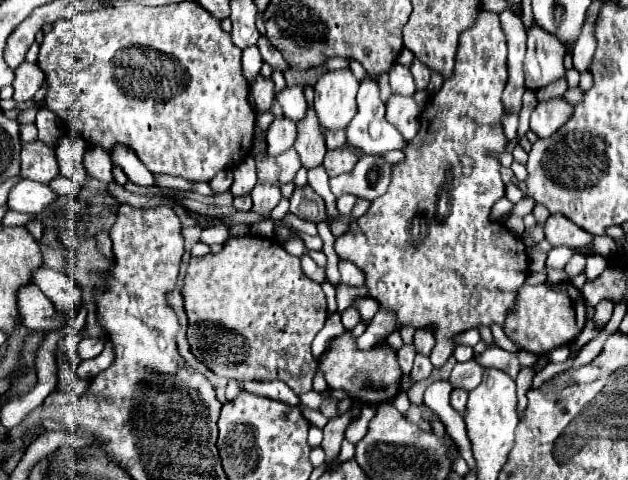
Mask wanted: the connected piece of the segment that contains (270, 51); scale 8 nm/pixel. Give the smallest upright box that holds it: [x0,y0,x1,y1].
[256,35,288,71]

